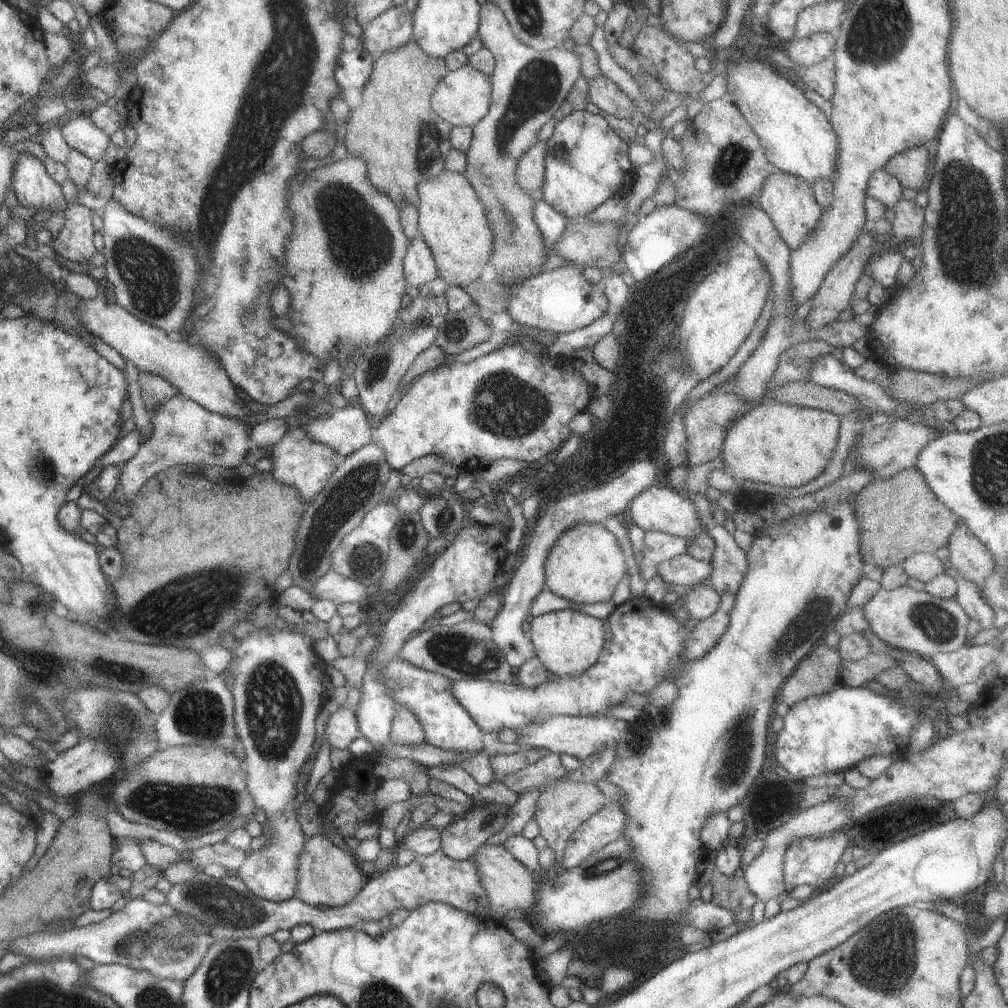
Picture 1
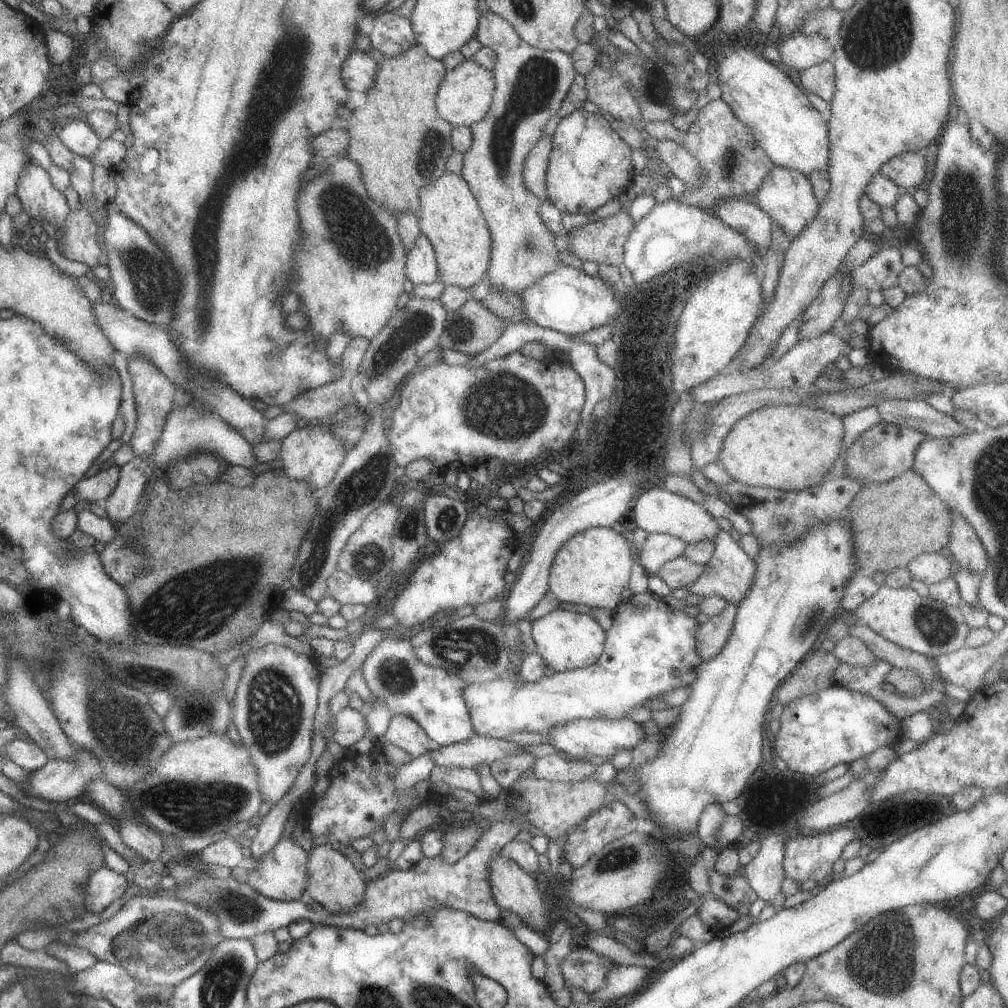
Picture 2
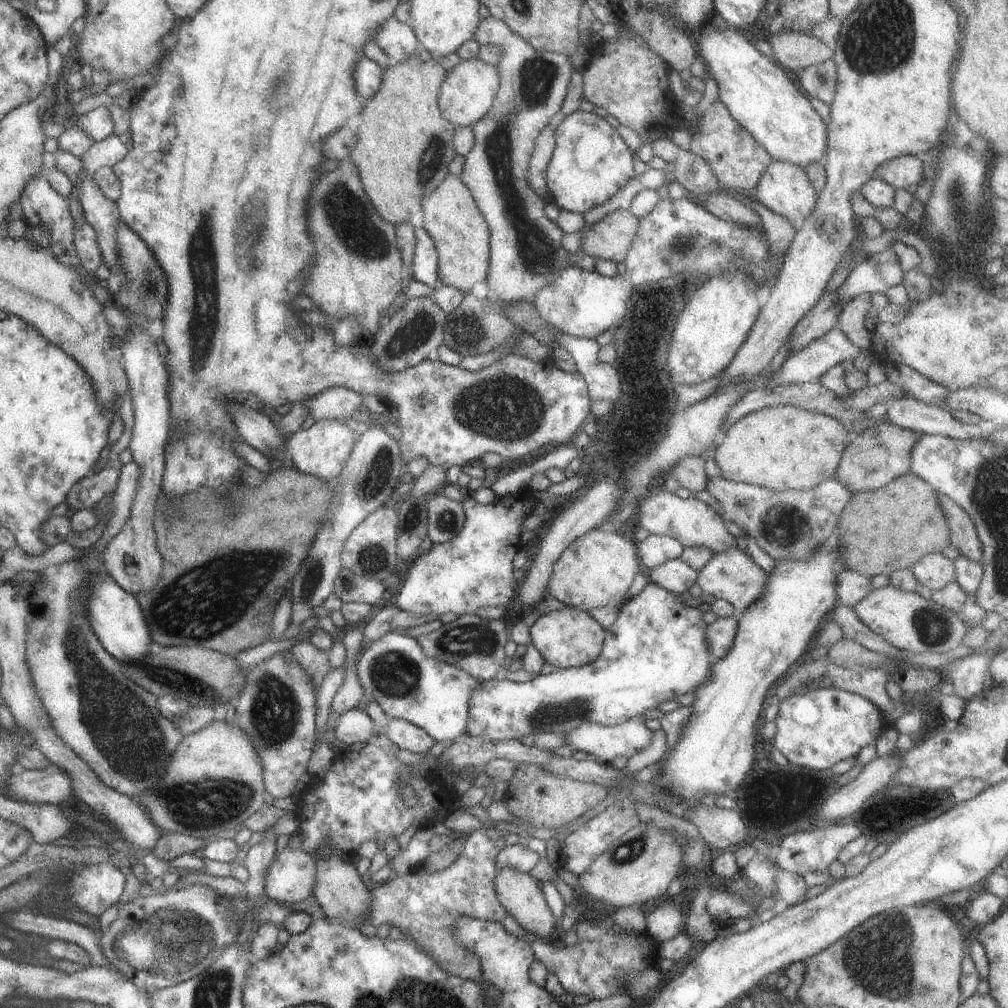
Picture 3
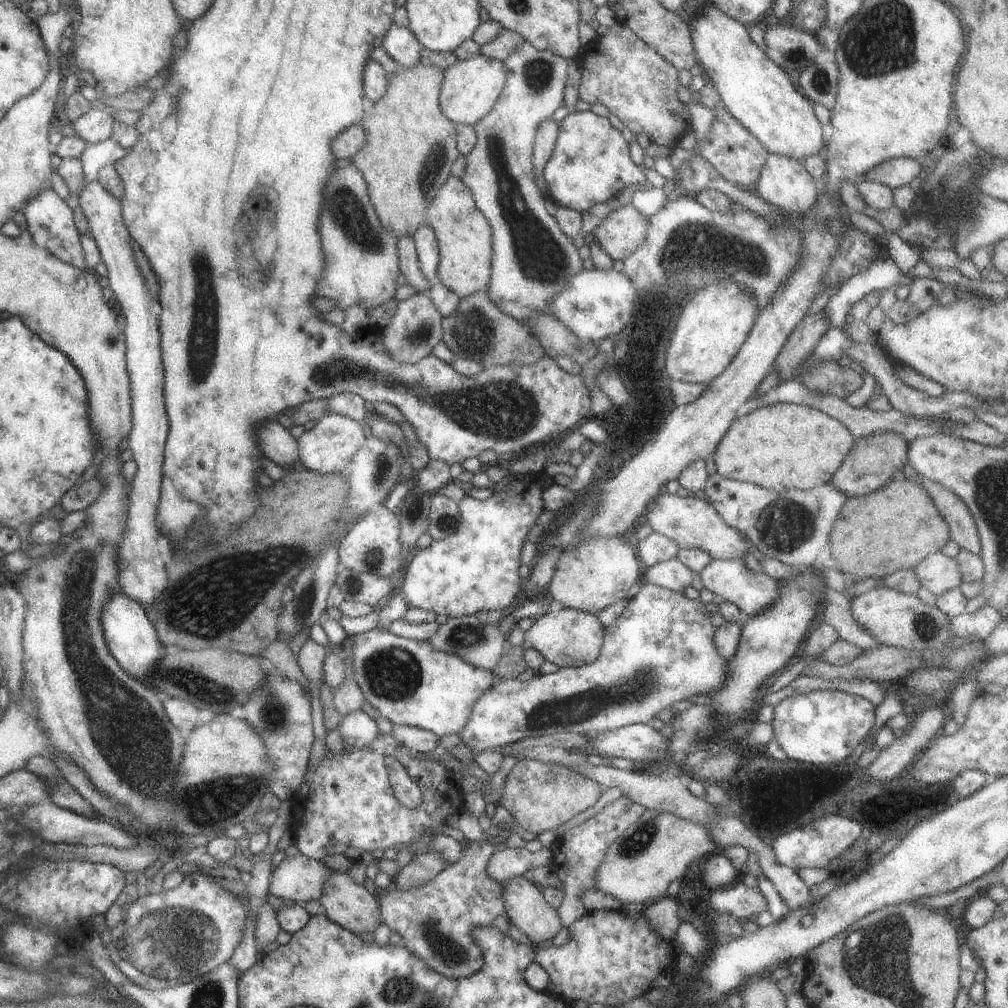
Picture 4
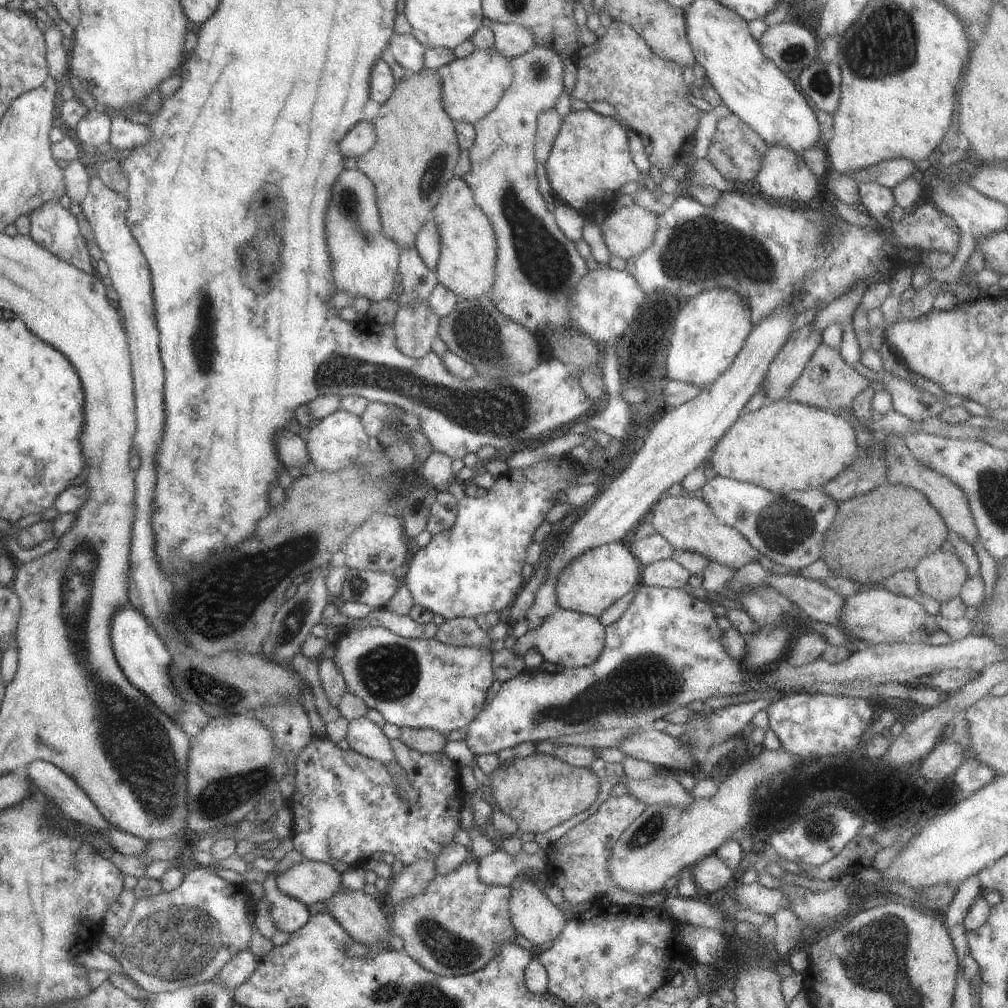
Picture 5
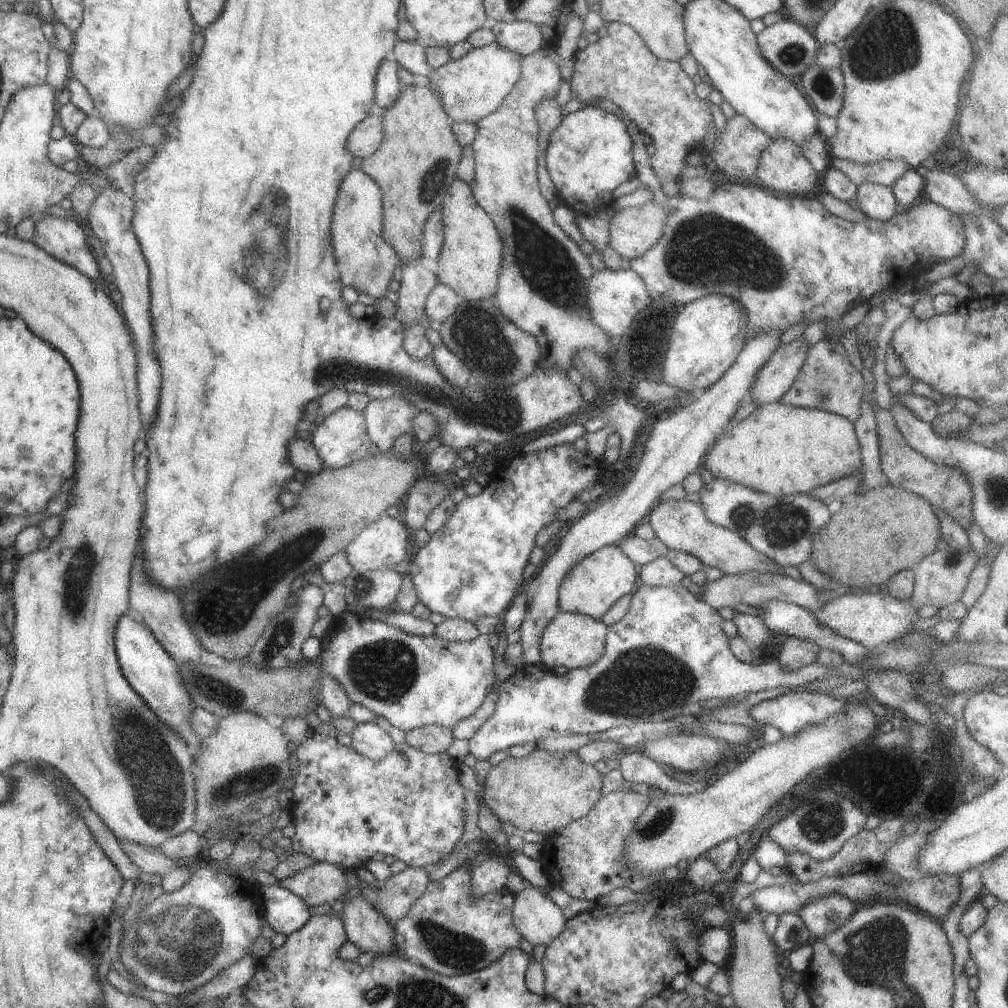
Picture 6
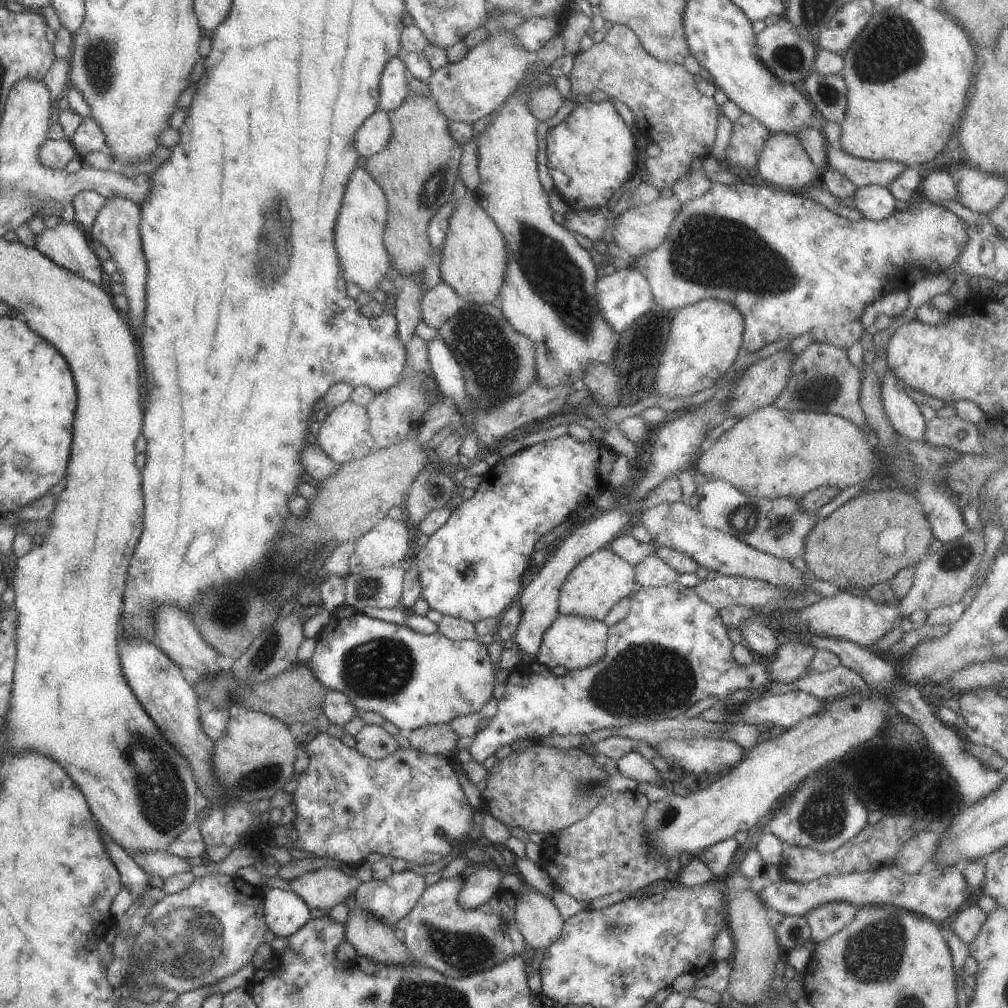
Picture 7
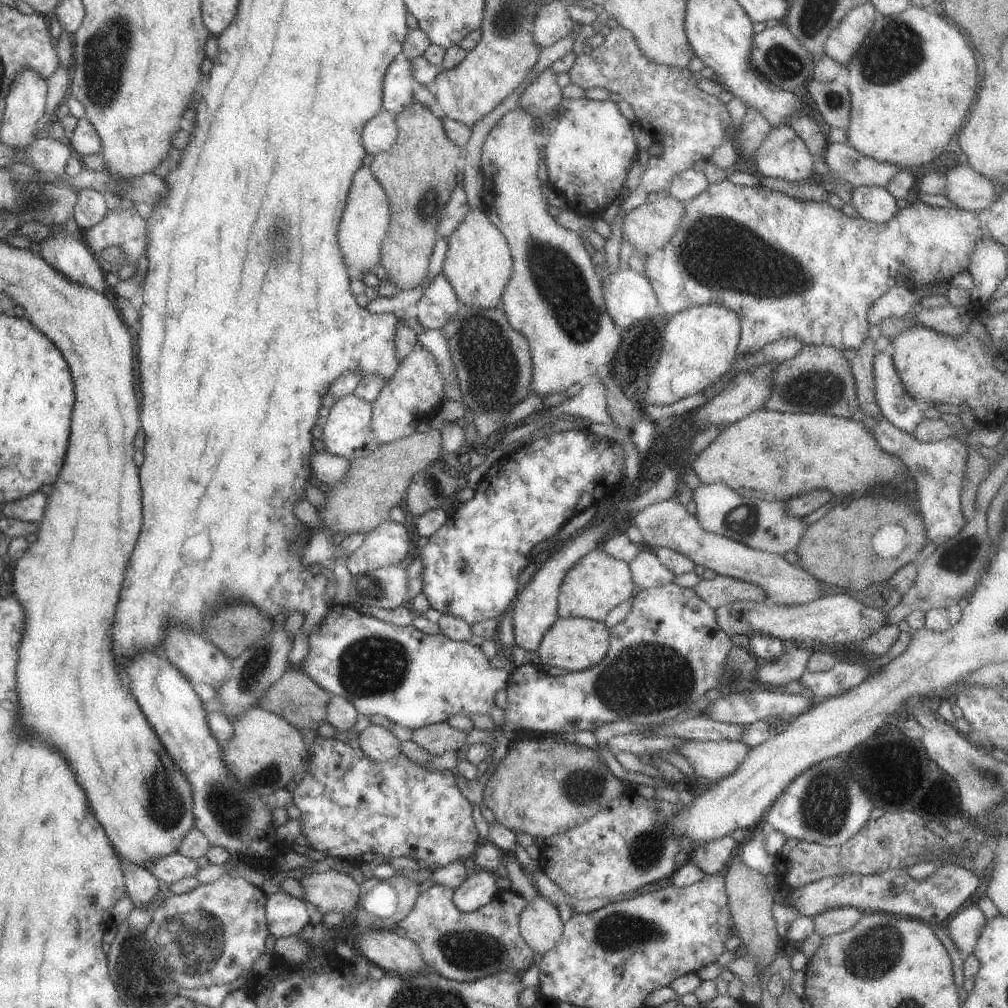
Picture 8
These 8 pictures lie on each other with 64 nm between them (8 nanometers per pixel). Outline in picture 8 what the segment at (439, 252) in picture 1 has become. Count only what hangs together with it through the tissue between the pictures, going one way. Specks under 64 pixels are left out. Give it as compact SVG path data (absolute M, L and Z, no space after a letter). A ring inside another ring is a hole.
M468 209L468 214L446 237L448 249L442 264L443 274L450 282L461 304L481 309L498 308L504 288L512 276L512 258L506 239L490 222L483 209Z

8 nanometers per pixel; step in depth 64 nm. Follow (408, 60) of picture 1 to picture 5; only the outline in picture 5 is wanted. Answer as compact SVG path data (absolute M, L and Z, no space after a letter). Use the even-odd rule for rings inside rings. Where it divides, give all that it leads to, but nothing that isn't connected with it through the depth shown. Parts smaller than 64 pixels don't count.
M408 72L402 80L396 80L392 96L388 98L388 102L381 104L376 118L370 120L376 134L374 146L366 154L356 158L356 168L366 174L376 188L382 234L396 242L400 250L415 248L416 235L426 223L432 208L442 198L444 187L455 176L454 165L462 152L454 130L455 122L446 114L441 98L440 78L434 72Z

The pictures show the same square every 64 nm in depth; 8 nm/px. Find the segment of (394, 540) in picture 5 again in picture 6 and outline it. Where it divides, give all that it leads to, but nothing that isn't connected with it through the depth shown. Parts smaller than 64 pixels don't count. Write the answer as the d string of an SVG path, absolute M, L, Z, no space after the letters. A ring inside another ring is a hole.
M387 514L377 518L372 524L368 524L352 542L344 547L346 560L357 571L366 570L390 570L395 569L402 560L408 558L408 530L401 518L392 518Z

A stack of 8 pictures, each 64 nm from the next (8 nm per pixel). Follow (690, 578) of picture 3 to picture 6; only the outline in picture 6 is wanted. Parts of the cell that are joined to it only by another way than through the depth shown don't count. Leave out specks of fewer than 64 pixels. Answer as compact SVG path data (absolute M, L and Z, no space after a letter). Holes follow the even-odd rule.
M662 556L638 568L639 584L649 587L677 587L684 577L682 570Z

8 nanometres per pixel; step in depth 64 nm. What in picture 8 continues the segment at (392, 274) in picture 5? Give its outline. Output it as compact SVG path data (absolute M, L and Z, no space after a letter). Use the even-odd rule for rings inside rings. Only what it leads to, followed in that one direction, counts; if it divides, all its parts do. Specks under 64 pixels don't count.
M362 167L354 174L352 186L348 191L348 204L340 219L338 228L338 246L348 266L351 279L362 279L364 274L370 274L380 264L382 241L390 228L391 206L384 189L369 167Z

